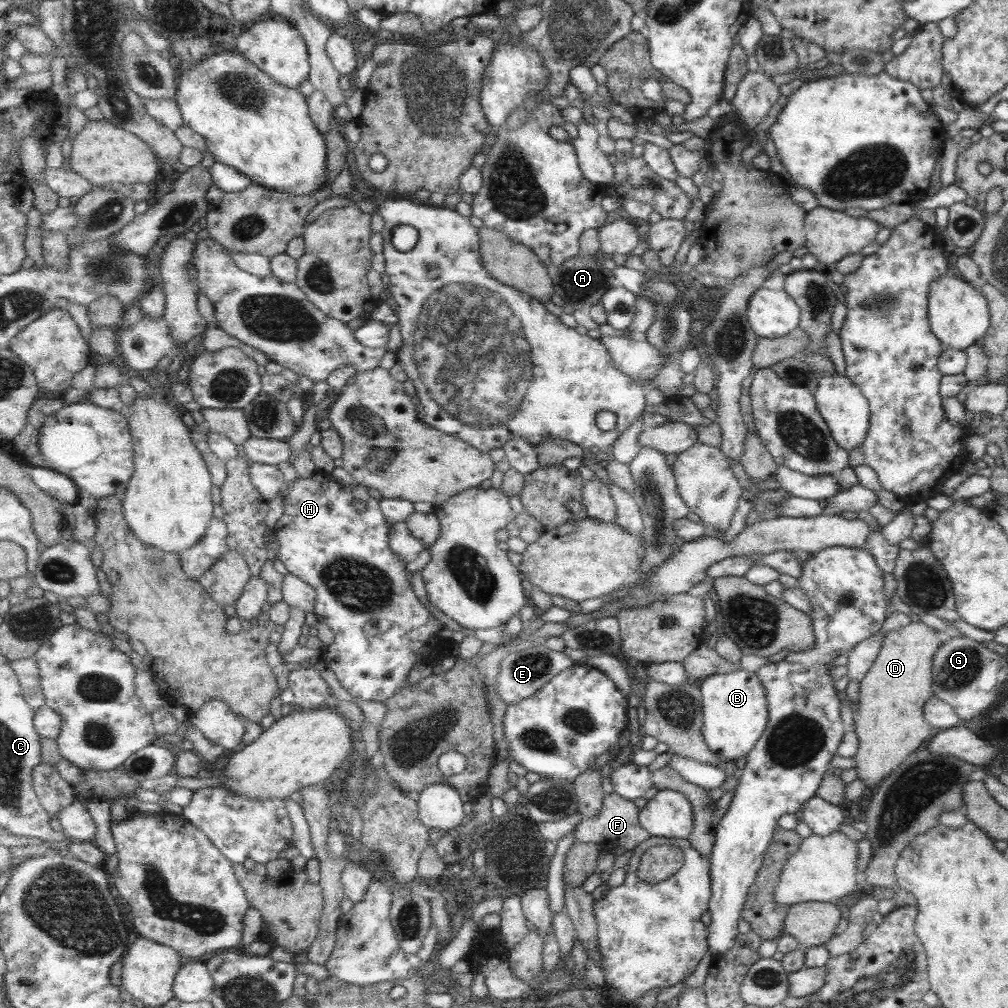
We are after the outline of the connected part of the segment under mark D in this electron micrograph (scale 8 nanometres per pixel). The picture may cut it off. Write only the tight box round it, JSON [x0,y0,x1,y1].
[852,618,942,788]

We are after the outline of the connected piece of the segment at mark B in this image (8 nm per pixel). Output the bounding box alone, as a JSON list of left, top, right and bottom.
[699,666,767,761]

